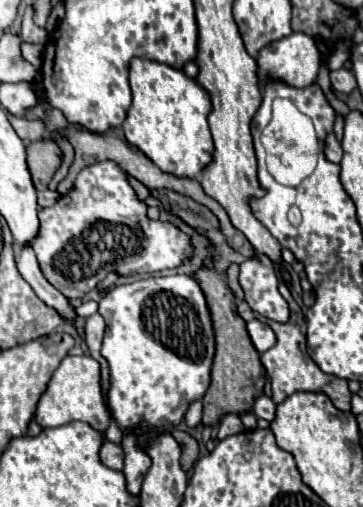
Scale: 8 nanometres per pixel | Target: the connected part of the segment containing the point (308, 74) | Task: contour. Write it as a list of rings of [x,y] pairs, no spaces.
[[[292,32],[290,36],[262,48],[262,52],[258,54],[258,76],[262,84],[266,80],[280,80],[296,88],[306,88],[316,82],[318,68],[320,68],[320,50],[314,38],[302,32]]]

